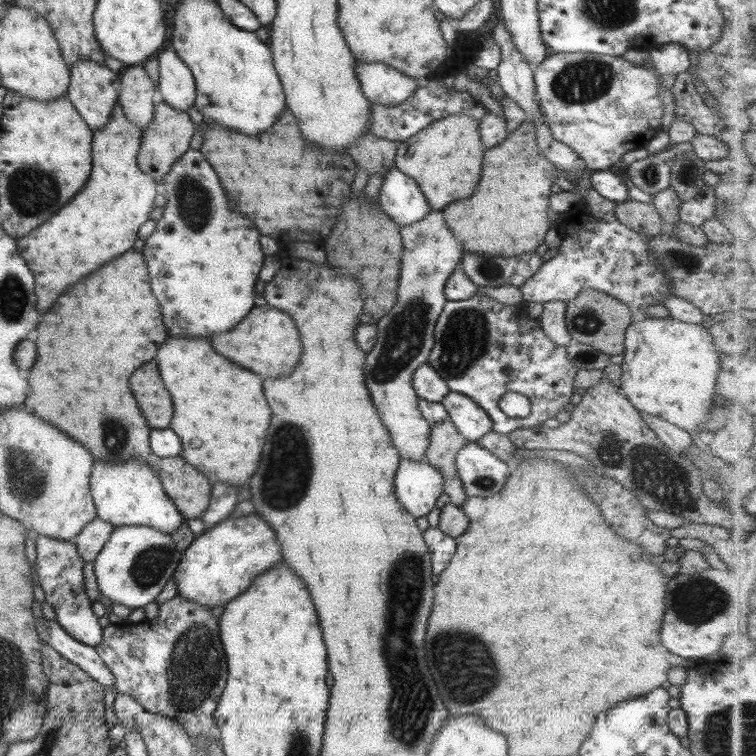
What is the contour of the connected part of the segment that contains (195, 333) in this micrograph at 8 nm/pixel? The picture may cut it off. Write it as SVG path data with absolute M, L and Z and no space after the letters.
M187 149L165 172L157 191L163 193L165 205L153 232L145 238L142 250L151 290L161 306L163 324L169 336L175 338L209 338L231 330L254 308L254 286L266 256L261 254L257 232L223 232L223 230L251 230L253 224L239 212L231 212L227 198L219 186L216 172L198 150Z

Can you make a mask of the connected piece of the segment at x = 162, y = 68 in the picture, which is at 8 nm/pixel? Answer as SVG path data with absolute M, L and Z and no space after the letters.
M166 48L156 55L158 63L158 91L162 102L186 112L195 100L195 81L191 71L183 64L173 48Z

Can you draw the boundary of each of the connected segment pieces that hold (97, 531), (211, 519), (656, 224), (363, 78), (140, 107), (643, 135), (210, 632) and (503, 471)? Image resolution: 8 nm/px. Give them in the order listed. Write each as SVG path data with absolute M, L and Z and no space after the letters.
M95 517L79 530L79 534L73 538L72 542L84 564L95 560L97 552L107 542L113 529L114 526Z
M221 482L211 484L209 504L200 518L205 528L202 532L225 519L225 516L233 510L237 503L235 488Z
M630 198L615 202L613 215L621 224L640 235L655 236L661 233L661 216L650 202L643 203Z
M355 59L355 77L359 81L359 89L363 93L363 97L370 103L381 104L381 106L395 106L395 104L401 104L405 102L422 81L415 80L385 63L381 62L361 62L361 60Z
M142 65L124 66L119 72L117 102L123 110L123 116L141 130L153 118L151 98L154 92L155 88Z
M662 43L648 49L647 62L653 68L633 65L621 57L596 55L591 53L554 53L533 68L536 102L539 105L543 122L549 127L553 139L571 148L587 168L593 171L609 169L617 164L628 150L645 148L645 145L661 130L663 104L659 100L660 77L687 70L690 65L689 51L679 43Z
M175 595L158 606L155 618L145 618L135 623L135 626L131 623L131 628L127 628L127 622L121 622L121 626L113 623L113 626L102 628L102 633L101 642L94 649L109 674L113 675L115 692L127 694L151 714L177 720L193 745L204 741L219 741L213 712L225 686L227 663L219 639L217 617L211 615L209 607L197 606L197 603Z
M469 441L453 458L466 497L493 496L503 488L511 467L475 441Z

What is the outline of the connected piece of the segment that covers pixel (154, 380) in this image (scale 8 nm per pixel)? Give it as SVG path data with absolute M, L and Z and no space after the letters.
M155 362L143 364L129 378L131 394L148 426L153 429L167 428L172 419L173 404L163 386Z

